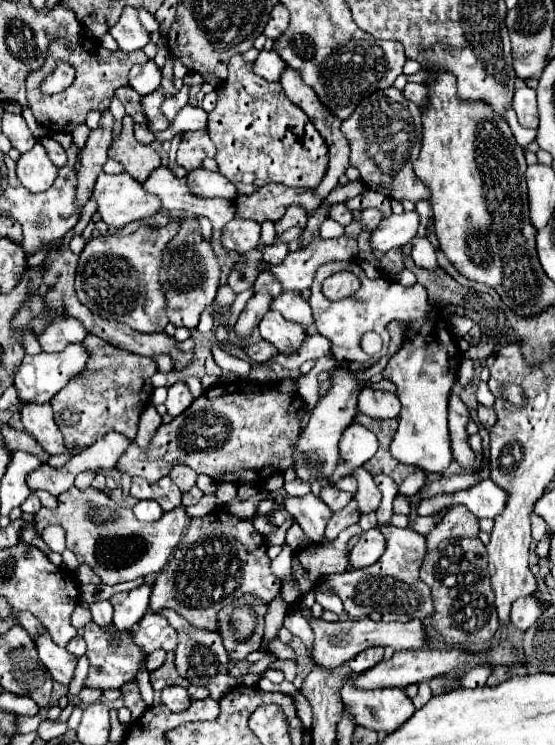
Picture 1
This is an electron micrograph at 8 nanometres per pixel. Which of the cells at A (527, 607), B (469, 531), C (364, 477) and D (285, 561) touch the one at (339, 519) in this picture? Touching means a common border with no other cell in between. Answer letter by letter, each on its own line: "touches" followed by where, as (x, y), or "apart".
A: apart
B: apart
C: touches (357, 505)
D: apart

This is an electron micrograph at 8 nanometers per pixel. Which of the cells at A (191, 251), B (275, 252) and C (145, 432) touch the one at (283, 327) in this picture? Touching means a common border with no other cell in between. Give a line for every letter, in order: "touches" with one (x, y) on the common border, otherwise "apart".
A: apart
B: apart
C: apart

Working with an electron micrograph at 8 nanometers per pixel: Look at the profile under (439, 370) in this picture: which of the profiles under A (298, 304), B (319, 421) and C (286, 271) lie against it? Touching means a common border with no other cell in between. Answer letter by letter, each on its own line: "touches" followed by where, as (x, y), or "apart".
A: touches (311, 311)
B: touches (345, 367)
C: touches (329, 262)

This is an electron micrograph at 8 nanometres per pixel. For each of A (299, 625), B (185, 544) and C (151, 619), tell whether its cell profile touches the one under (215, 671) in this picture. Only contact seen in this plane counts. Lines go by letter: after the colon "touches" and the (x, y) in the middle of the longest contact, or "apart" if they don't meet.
A: apart
B: touches (188, 621)
C: touches (173, 627)

